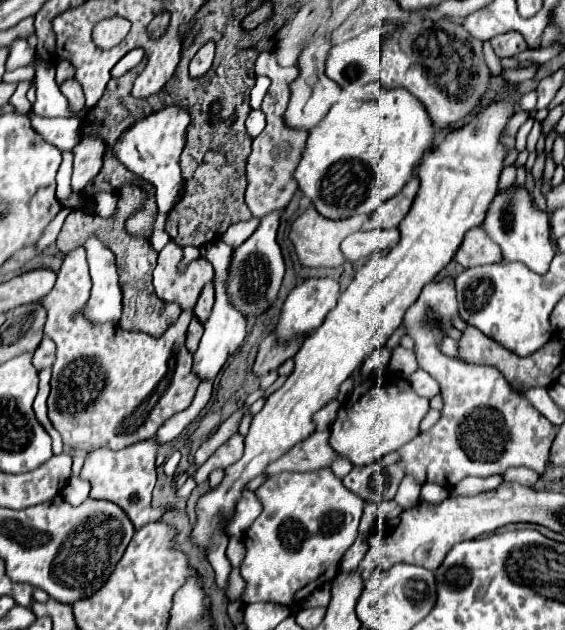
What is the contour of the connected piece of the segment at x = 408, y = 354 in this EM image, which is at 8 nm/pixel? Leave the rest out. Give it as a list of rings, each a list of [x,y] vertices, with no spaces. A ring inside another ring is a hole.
[[[397,346],[393,352],[391,352],[391,362],[389,362],[389,368],[399,374],[401,378],[409,378],[419,366],[417,366],[417,360],[415,360],[415,352],[411,350],[405,350],[403,346]]]

